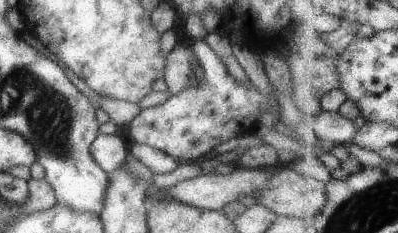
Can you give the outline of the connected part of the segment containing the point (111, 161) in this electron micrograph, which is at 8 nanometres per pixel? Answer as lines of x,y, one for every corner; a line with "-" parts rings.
99,134
91,144
91,154
105,172
119,169
129,158
125,140
119,134

